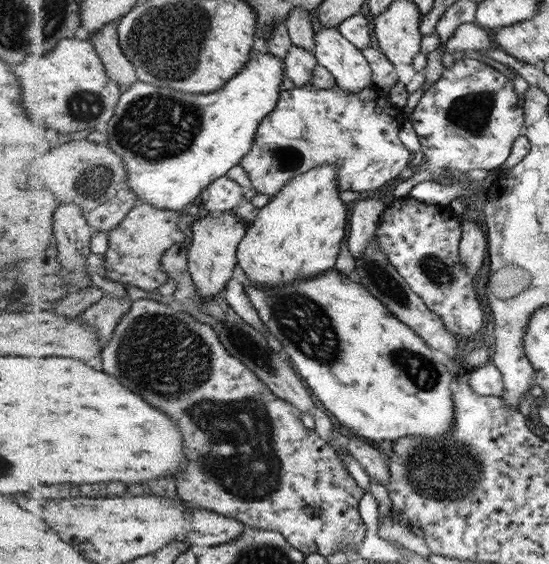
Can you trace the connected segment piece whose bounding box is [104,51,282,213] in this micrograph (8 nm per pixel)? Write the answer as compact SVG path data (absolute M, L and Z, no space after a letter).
M254 51L251 62L247 64L247 67L244 68L235 79L232 79L226 87L218 92L189 93L176 90L176 88L160 88L160 86L140 80L136 82L136 84L133 84L124 95L122 95L122 100L120 101L116 115L114 115L114 118L112 118L104 130L109 134L108 144L112 147L112 150L120 153L122 158L124 158L127 170L129 171L130 186L132 186L132 190L140 196L140 202L154 204L154 206L160 208L160 210L175 210L176 213L182 213L182 211L186 209L194 211L196 205L200 202L204 190L208 188L208 185L214 184L216 180L222 178L222 176L226 176L226 174L228 174L232 168L236 168L238 164L241 165L244 158L252 152L260 125L280 104L280 95L282 94L280 92L280 82L282 82L282 62L280 62L280 56L276 56L276 54L272 54L272 52L269 51Z

